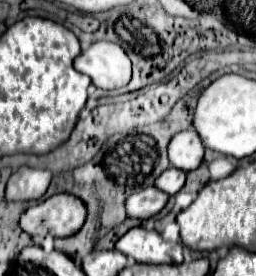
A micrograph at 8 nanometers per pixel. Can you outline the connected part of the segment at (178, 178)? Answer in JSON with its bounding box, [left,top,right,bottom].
[156,167,186,195]

